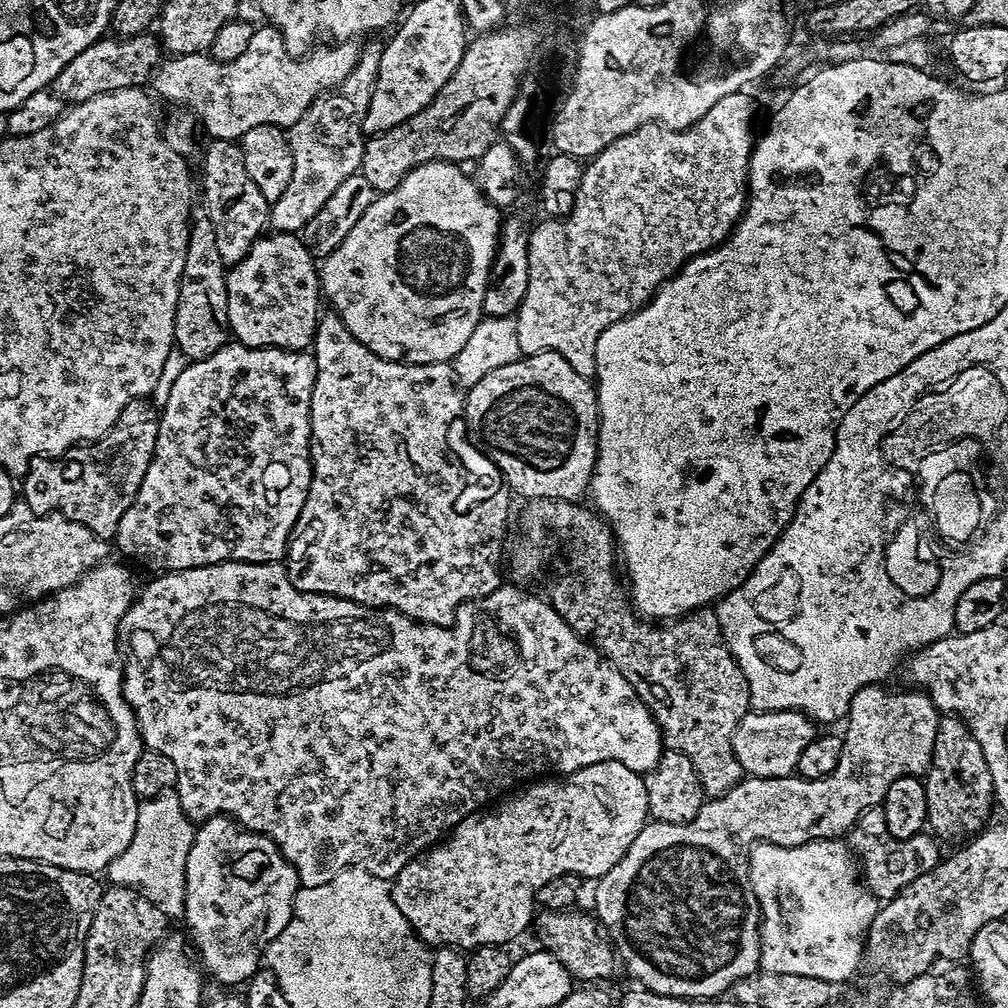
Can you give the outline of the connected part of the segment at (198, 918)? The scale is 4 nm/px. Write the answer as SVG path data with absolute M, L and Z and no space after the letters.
M223 814L203 821L196 828L196 837L186 858L182 917L182 923L188 927L187 939L198 960L200 955L199 963L203 971L207 975L209 972L220 984L243 985L247 982L261 967L264 949L274 938L278 938L278 934L282 934L282 930L286 930L286 922L290 922L292 917L296 893L301 887L294 866L270 838L260 832L241 828L232 817Z

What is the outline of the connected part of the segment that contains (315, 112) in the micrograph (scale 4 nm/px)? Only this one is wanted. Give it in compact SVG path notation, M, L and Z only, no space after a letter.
M379 43L365 47L354 70L346 74L343 82L317 98L306 114L302 114L302 118L287 129L290 154L294 154L294 175L290 177L282 198L271 201L268 228L272 232L303 233L306 222L322 210L330 194L334 194L346 178L359 173L366 139L364 119L366 110L370 110L370 98L374 98L381 51Z

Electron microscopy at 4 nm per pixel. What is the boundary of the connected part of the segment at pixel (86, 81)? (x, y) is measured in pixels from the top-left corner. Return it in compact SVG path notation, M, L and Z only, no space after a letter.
M155 35L108 39L101 38L82 50L82 54L70 58L70 62L66 62L66 66L62 66L60 73L53 78L50 90L65 105L81 104L98 94L114 90L147 85L162 63L162 45Z

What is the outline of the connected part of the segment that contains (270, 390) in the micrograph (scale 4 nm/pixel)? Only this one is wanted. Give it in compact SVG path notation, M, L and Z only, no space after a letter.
M229 342L220 347L214 354L201 360L188 362L182 374L174 381L162 411L158 438L146 478L136 492L134 502L122 514L116 527L114 544L121 548L132 560L145 564L148 568L157 568L157 573L185 572L198 566L221 564L227 560L250 562L251 564L274 564L285 559L288 550L288 539L292 536L294 522L302 514L306 494L312 481L312 457L308 455L310 442L310 398L316 381L316 357L311 351L289 352L286 348L247 348L239 342Z

